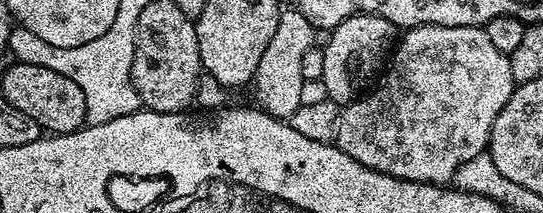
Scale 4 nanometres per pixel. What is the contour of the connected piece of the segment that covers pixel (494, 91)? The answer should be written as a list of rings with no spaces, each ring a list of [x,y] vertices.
[[[418,25],[398,38],[389,57],[389,69],[390,65],[391,74],[384,85],[376,84],[362,99],[342,106],[334,144],[357,159],[357,163],[378,173],[430,185],[454,182],[461,163],[469,163],[473,155],[486,150],[493,119],[501,115],[501,107],[509,103],[515,90],[517,82],[513,79],[510,56],[493,47],[486,28]]]

